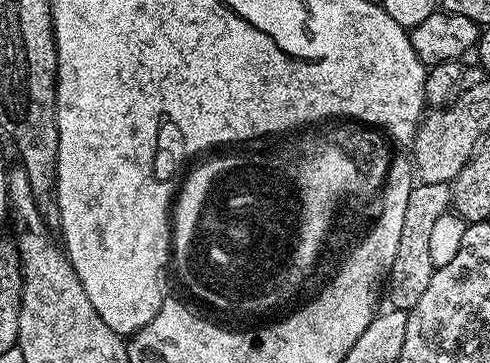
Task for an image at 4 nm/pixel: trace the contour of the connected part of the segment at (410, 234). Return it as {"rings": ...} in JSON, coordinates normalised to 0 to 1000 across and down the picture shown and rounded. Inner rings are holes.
{"rings":[[[851,504],[837,523],[837,559],[829,565],[829,603],[820,609],[820,658],[812,664],[812,700],[804,700],[804,733],[792,747],[788,826],[800,848],[843,848],[861,821],[878,766],[890,752],[892,719],[882,719],[882,647],[898,603],[922,570],[922,521],[910,507]]]}

